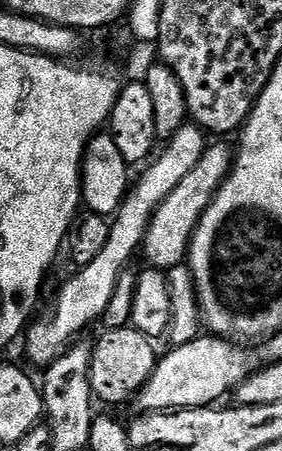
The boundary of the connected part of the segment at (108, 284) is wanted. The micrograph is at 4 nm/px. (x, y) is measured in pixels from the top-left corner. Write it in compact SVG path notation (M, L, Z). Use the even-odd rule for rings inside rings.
M188 125L177 129L174 137L166 140L164 147L167 148L163 152L160 150L142 168L143 176L136 183L134 180L133 186L118 208L119 216L111 223L109 245L105 245L101 257L97 257L97 261L93 261L88 267L76 270L75 276L60 289L51 315L45 316L44 319L36 318L26 328L25 340L27 339L29 362L36 363L39 369L45 369L53 360L67 352L67 348L76 342L77 337L82 336L79 334L90 323L97 322L106 313L107 306L115 295L119 274L126 269L127 262L142 248L147 227L151 224L159 203L165 201L165 197L169 197L169 193L173 193L177 185L181 185L181 180L189 174L189 169L193 169L193 165L197 165L197 161L201 161L203 152L208 146L209 139L203 128L198 125Z

